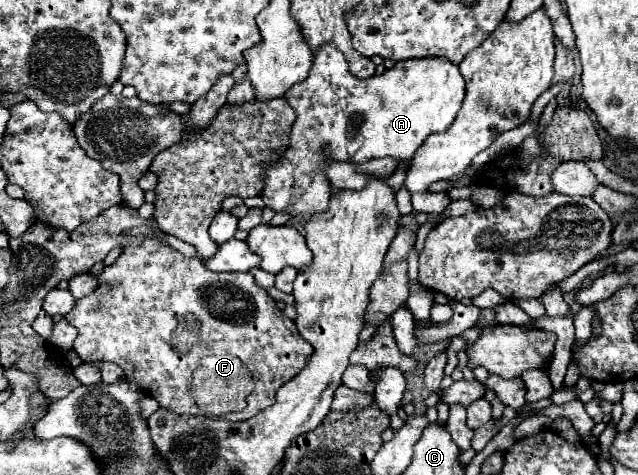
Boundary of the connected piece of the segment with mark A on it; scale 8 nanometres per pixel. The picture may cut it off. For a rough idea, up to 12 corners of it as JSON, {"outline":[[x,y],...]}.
{"outline":[[320,48],[266,168],[274,212],[324,212],[324,160],[408,160],[454,122],[448,58],[370,80]]}

